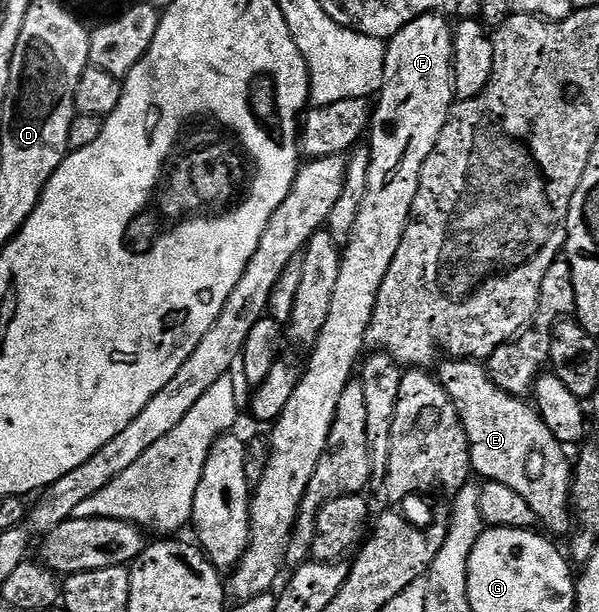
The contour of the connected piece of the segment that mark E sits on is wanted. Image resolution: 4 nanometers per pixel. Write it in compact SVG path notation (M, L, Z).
M445 358L439 364L438 378L452 399L464 426L473 472L481 480L493 479L500 487L514 489L526 497L537 520L552 531L570 523L570 484L574 467L564 460L565 448L546 429L540 413L521 396L506 393L488 376L488 368L475 359Z

